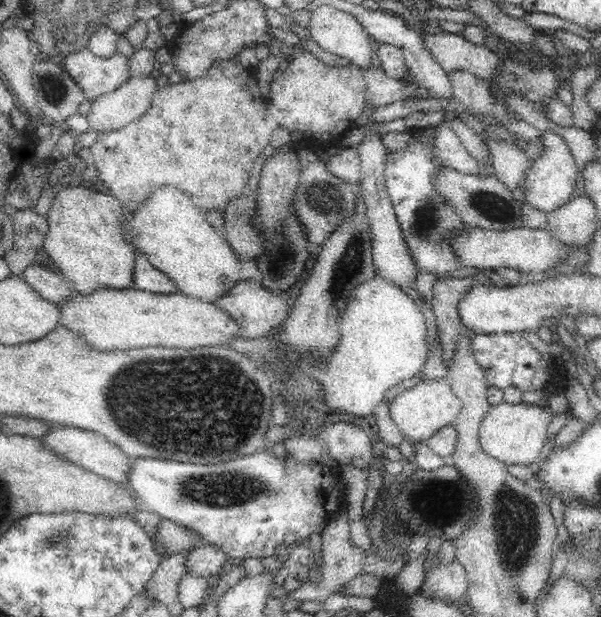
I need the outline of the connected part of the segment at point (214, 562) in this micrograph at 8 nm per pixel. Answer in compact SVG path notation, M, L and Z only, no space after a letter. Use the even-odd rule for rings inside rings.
M206 544L185 556L185 572L196 578L208 578L218 574L226 558L227 556L216 545Z

